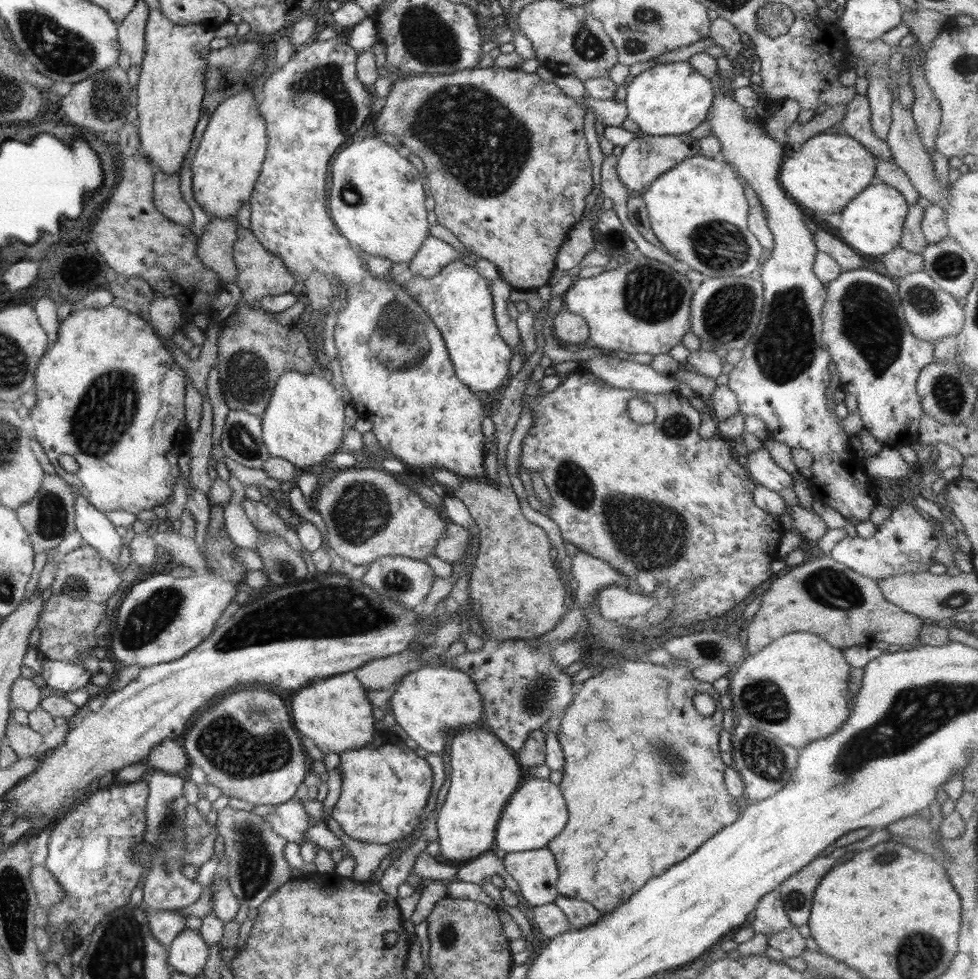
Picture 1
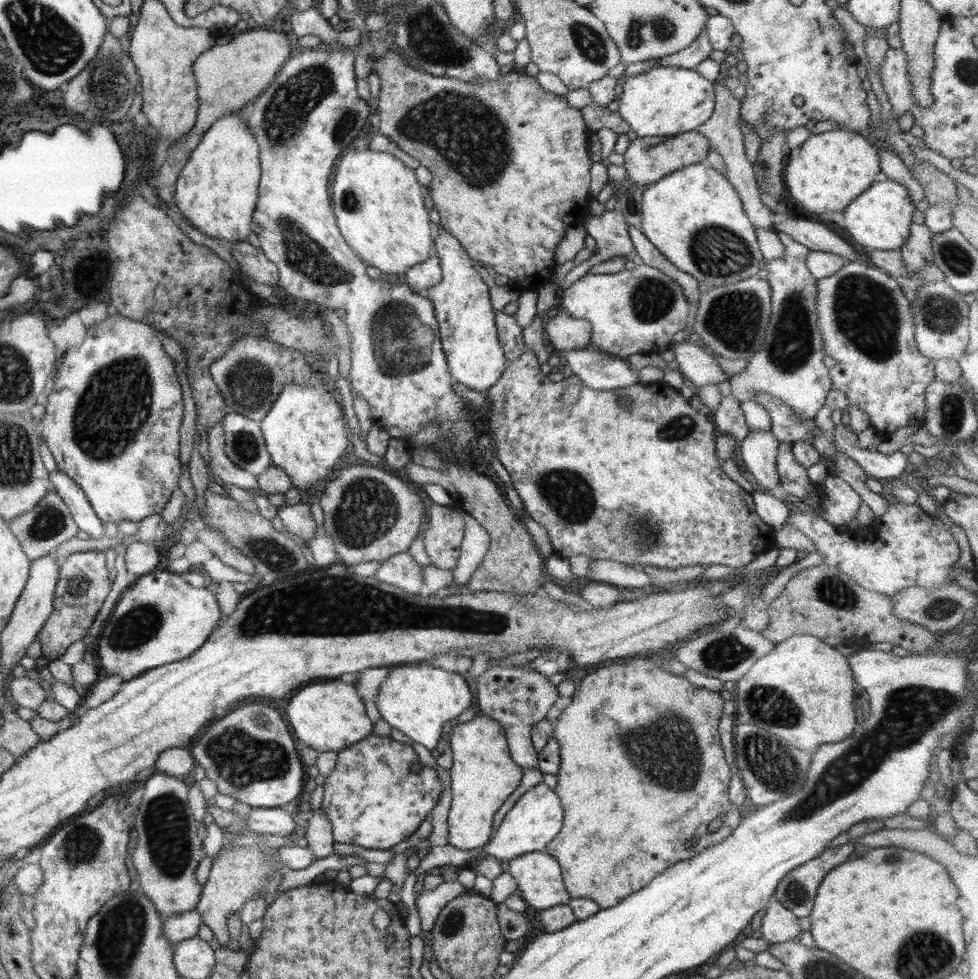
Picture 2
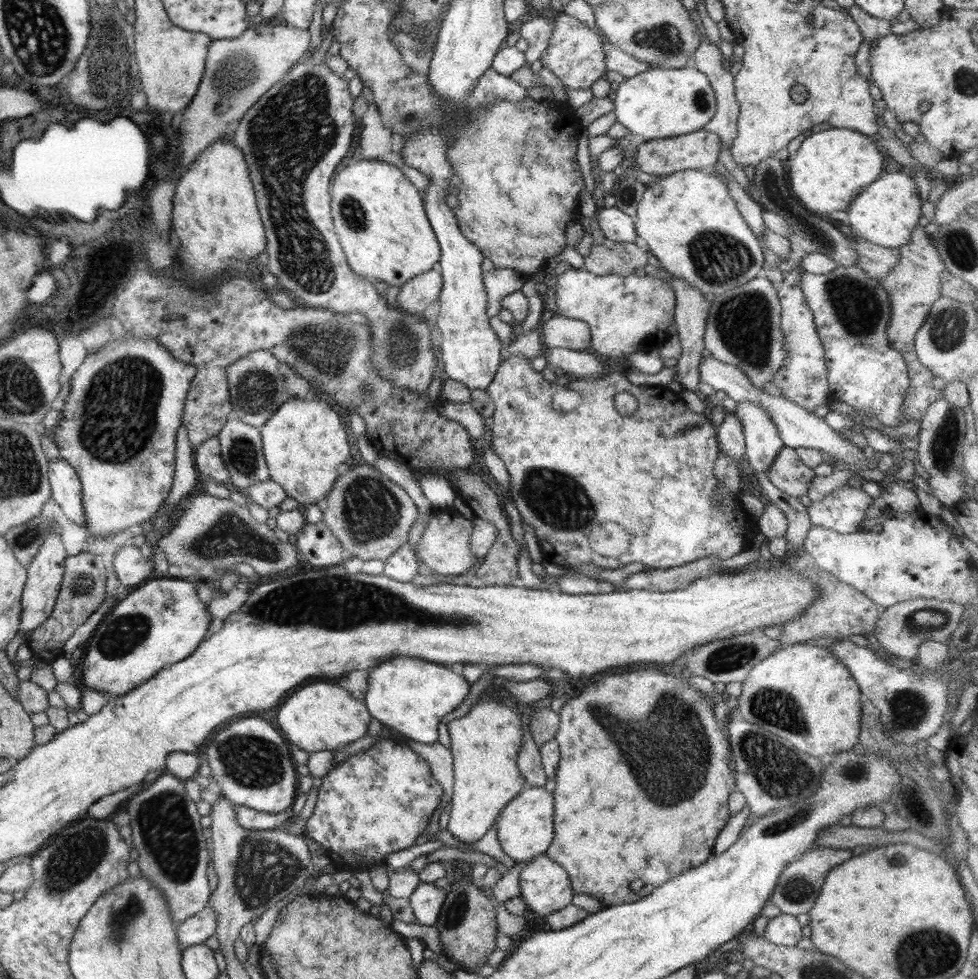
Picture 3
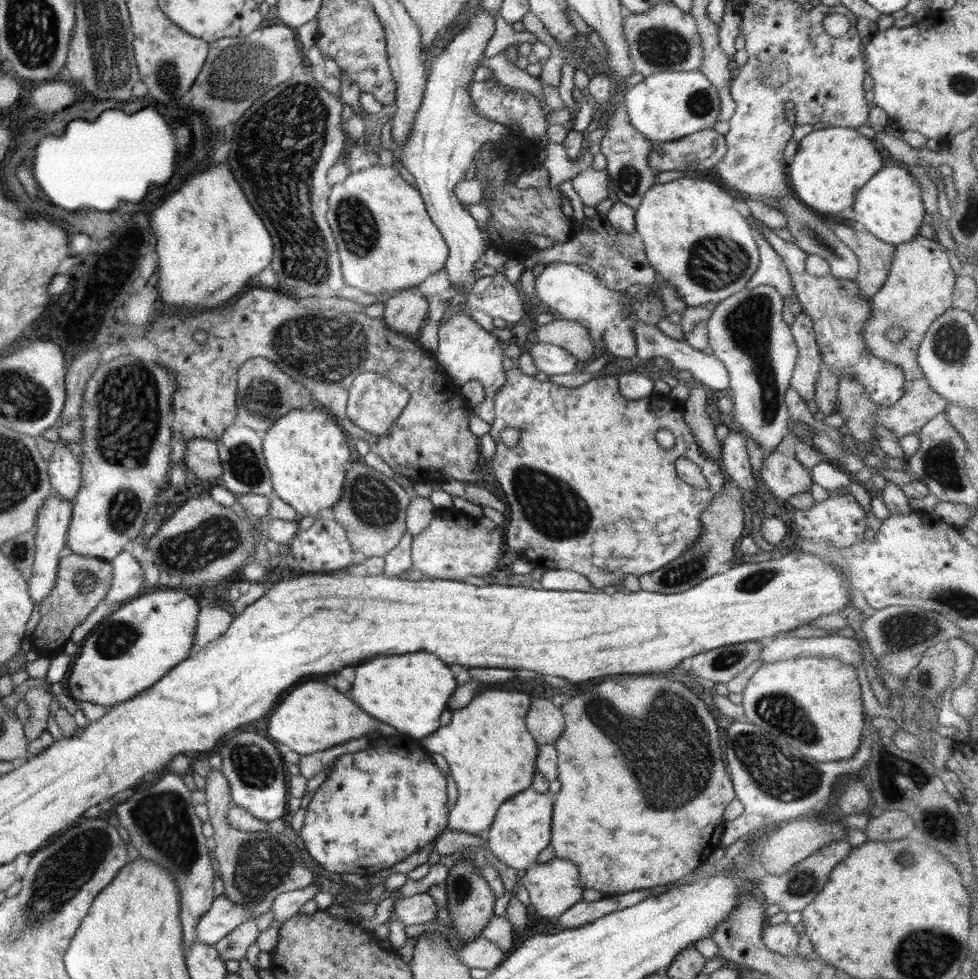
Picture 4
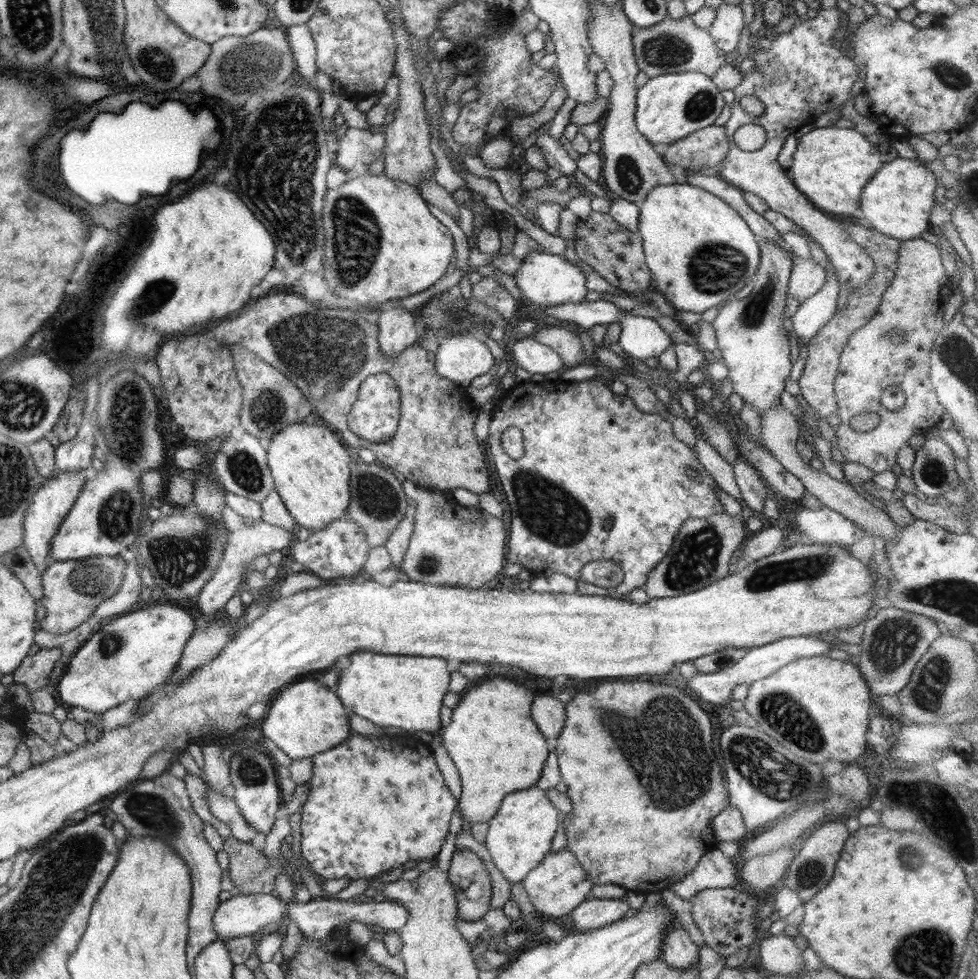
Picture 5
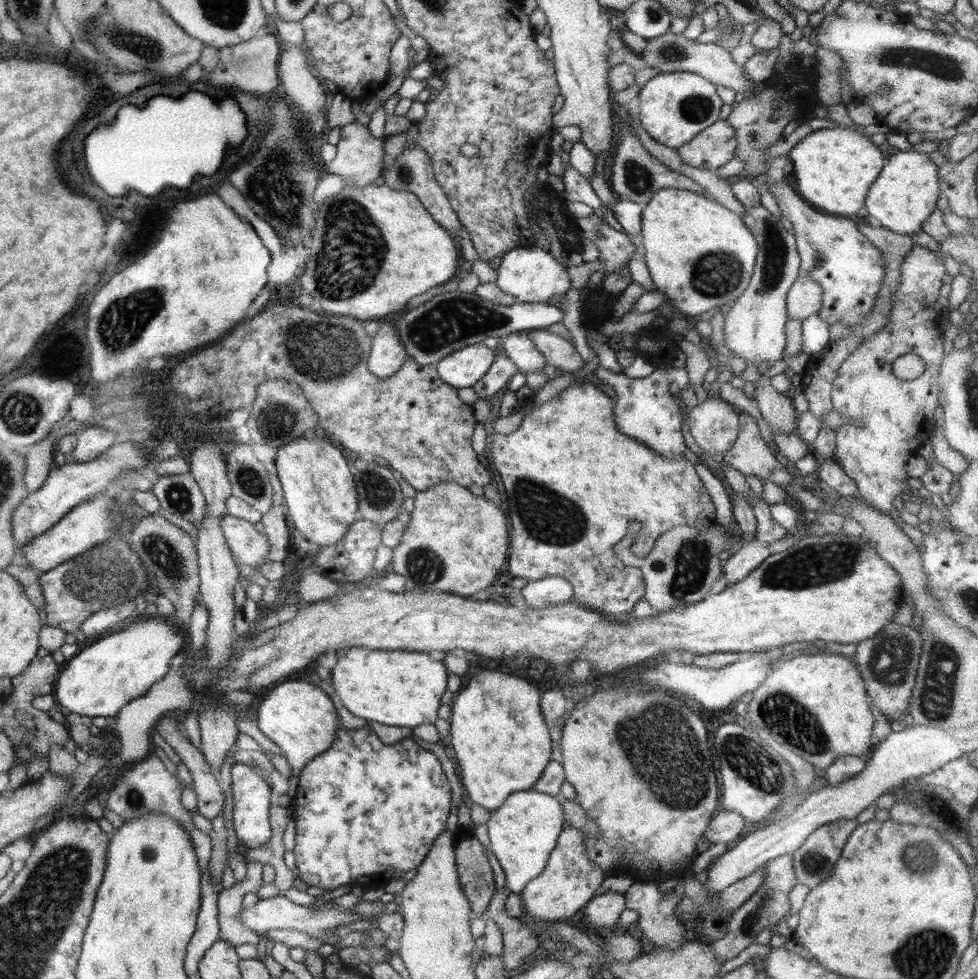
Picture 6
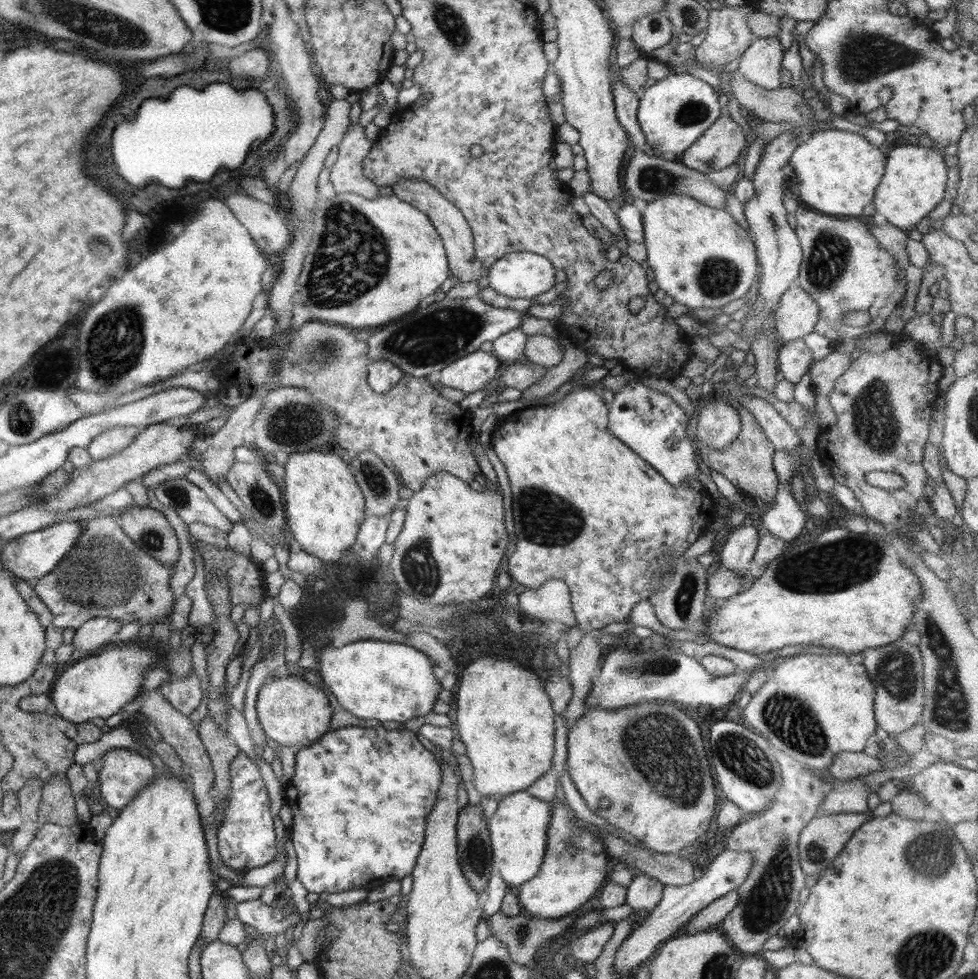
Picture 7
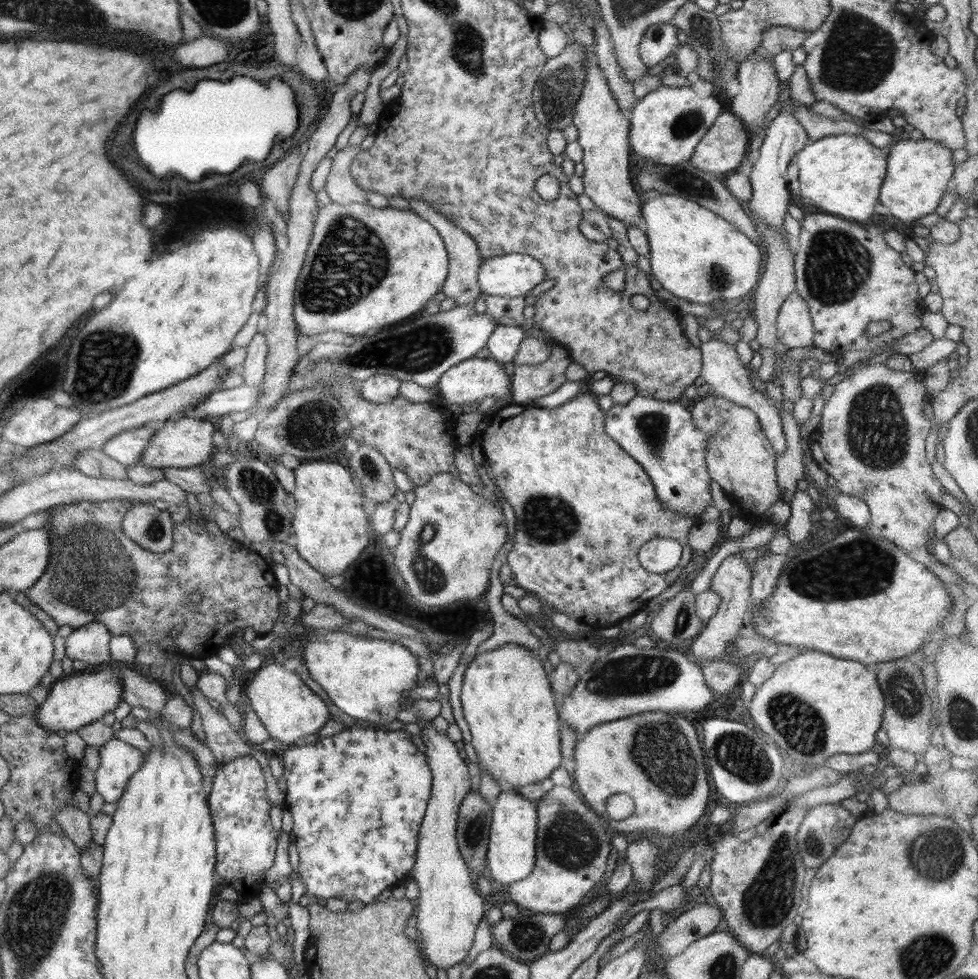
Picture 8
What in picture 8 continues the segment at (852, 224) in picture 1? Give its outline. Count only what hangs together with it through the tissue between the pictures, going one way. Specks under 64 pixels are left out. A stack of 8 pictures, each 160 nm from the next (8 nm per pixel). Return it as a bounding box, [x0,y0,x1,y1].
[879,139,954,224]

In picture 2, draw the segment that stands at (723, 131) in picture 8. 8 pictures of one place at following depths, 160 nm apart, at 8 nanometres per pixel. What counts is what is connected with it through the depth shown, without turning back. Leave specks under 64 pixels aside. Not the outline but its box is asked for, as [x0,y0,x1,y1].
[624,131,711,186]

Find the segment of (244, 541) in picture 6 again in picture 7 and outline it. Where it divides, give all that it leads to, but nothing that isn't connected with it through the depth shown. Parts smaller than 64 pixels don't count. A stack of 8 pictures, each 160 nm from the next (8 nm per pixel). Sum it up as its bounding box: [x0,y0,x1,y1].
[155,478,234,534]

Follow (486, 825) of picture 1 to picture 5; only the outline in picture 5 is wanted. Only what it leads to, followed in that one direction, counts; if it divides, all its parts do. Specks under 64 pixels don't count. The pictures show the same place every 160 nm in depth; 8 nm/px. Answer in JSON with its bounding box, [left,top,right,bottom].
[442,678,549,823]

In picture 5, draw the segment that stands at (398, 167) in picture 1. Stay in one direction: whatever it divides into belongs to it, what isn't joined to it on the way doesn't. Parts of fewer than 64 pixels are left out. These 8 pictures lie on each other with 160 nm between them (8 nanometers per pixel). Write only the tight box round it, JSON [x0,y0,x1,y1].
[322,174,455,305]

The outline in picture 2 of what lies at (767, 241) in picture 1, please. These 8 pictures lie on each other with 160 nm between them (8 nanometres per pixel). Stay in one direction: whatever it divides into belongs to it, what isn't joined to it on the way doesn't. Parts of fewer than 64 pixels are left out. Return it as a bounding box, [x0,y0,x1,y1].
[695,83,778,232]

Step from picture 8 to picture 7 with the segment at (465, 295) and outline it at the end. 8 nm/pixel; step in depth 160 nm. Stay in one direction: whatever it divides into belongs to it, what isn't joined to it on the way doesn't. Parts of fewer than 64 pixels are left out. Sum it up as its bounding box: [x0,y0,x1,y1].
[392,179,484,282]

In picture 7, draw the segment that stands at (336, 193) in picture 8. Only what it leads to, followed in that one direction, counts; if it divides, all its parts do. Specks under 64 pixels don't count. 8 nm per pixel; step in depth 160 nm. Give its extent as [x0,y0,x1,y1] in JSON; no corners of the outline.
[329,123,379,199]

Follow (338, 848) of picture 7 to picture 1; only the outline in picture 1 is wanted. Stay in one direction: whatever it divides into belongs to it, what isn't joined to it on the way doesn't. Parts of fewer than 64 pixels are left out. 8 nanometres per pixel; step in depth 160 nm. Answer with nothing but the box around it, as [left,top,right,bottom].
[331,730,433,844]

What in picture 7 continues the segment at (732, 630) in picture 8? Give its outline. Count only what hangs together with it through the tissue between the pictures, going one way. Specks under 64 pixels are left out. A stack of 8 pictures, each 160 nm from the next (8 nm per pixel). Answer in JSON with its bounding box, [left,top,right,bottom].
[714,523,759,574]

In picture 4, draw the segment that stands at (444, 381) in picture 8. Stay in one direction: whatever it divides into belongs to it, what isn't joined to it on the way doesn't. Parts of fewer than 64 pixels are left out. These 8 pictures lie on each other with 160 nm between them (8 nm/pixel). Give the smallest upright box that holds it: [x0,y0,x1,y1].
[437,311,506,426]

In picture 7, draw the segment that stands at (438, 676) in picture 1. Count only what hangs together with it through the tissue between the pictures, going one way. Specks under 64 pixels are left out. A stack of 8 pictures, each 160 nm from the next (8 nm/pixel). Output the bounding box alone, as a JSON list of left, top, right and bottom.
[317,640,442,723]

